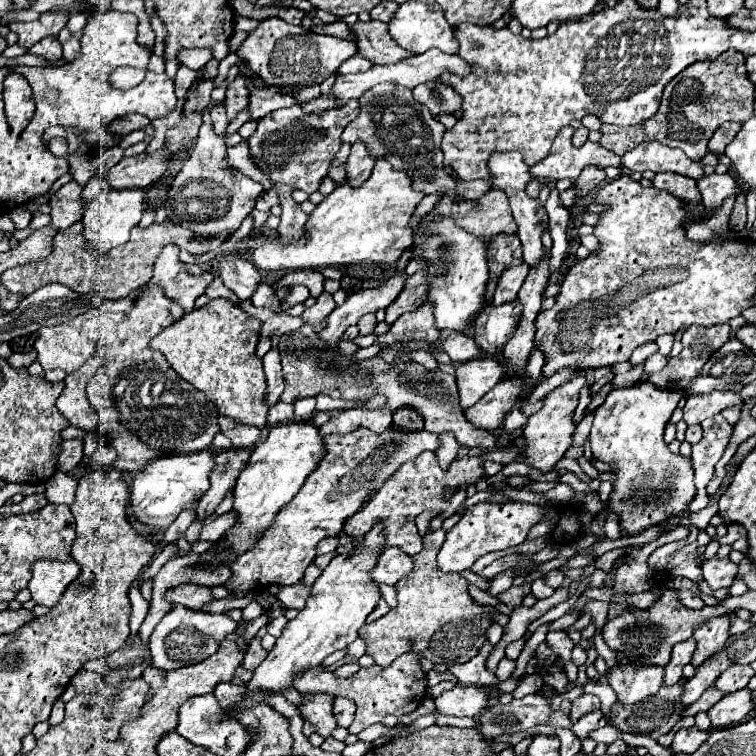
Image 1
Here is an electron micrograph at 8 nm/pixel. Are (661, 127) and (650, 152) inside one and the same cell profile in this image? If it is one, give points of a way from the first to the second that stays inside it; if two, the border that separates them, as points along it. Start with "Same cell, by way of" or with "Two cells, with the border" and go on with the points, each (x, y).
Two cells, with the border (621, 158), (622, 155), (635, 149), (638, 145), (655, 141), (668, 147), (681, 149), (690, 159), (700, 162)

